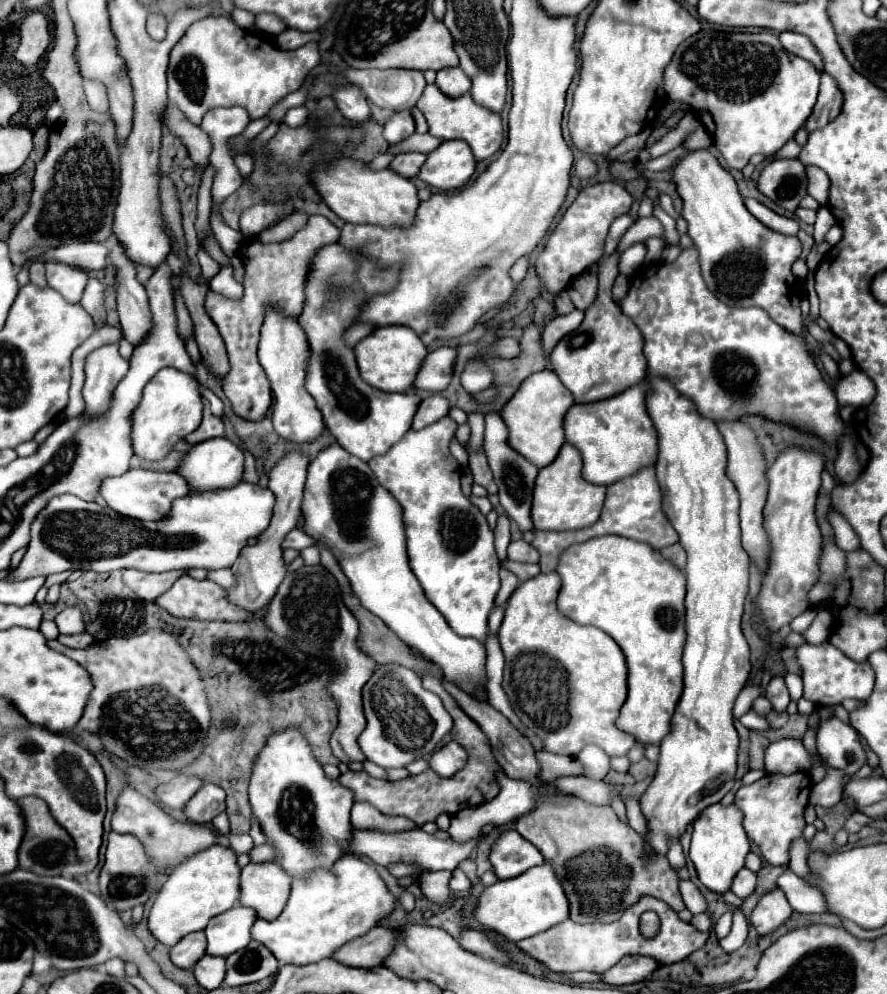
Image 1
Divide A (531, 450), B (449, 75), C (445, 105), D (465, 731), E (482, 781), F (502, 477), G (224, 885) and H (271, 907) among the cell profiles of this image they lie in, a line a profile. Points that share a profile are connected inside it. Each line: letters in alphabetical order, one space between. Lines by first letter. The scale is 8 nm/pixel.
A
B
C
D E
F
G
H

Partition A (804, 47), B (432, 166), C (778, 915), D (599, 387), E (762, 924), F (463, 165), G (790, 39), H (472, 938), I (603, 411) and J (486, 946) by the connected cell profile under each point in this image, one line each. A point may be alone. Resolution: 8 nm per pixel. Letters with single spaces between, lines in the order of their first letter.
A G
B F
C E
D
H J
I

